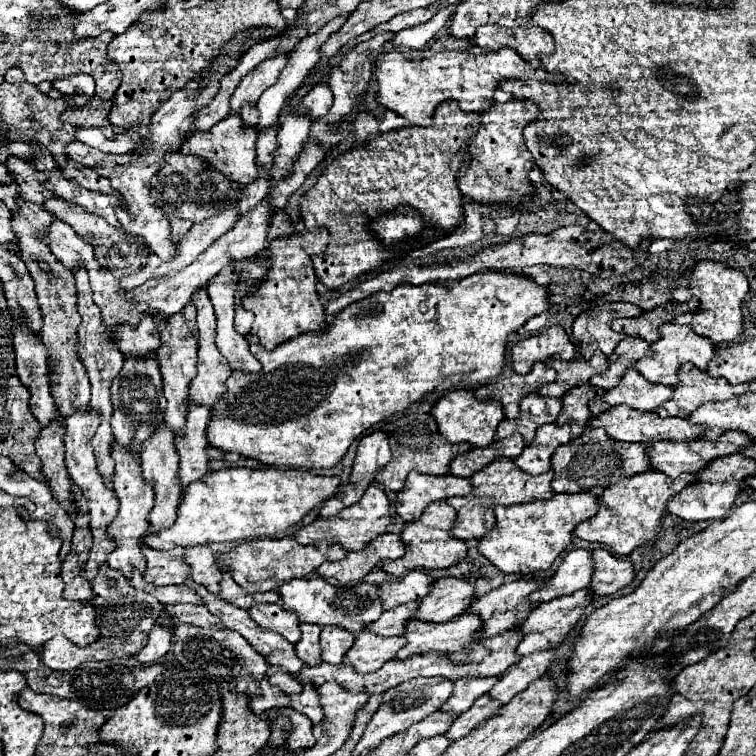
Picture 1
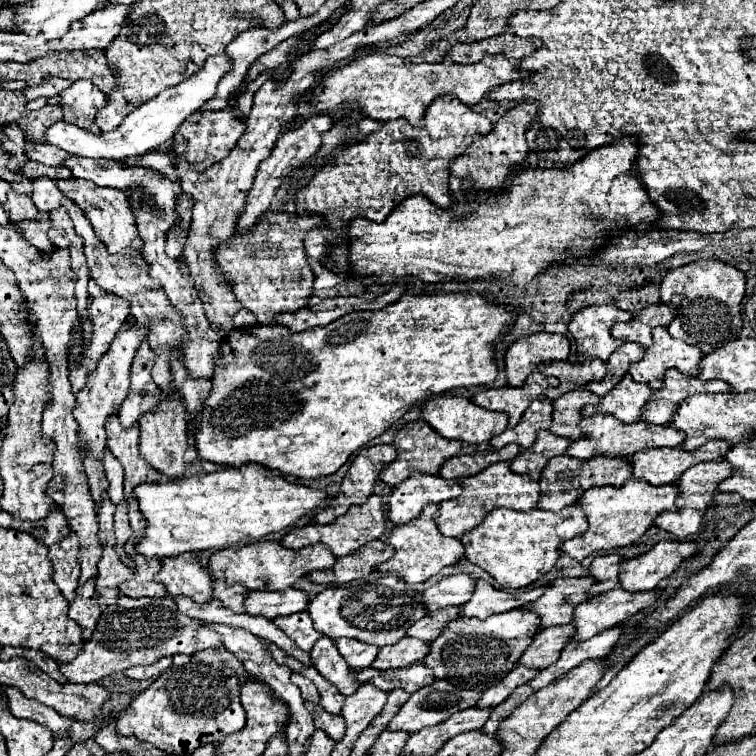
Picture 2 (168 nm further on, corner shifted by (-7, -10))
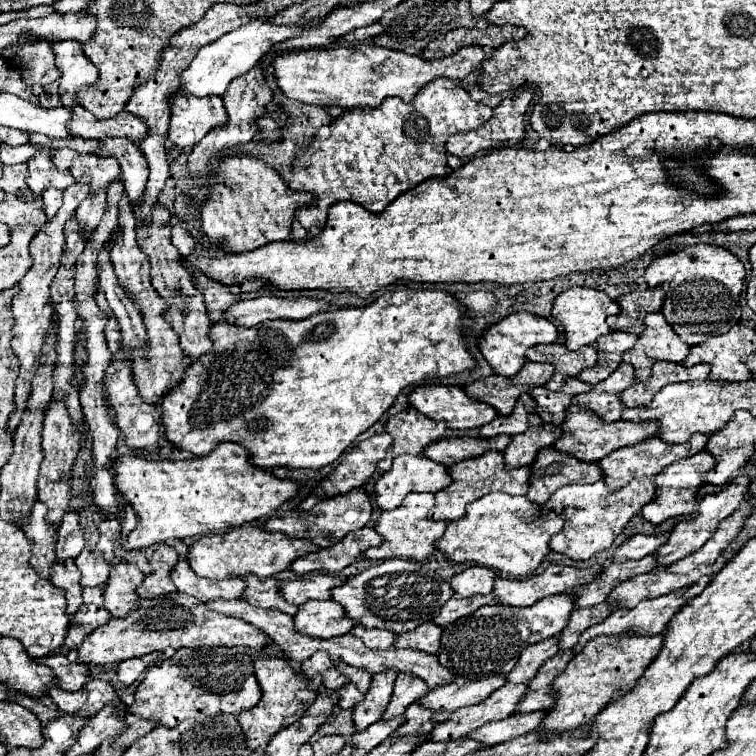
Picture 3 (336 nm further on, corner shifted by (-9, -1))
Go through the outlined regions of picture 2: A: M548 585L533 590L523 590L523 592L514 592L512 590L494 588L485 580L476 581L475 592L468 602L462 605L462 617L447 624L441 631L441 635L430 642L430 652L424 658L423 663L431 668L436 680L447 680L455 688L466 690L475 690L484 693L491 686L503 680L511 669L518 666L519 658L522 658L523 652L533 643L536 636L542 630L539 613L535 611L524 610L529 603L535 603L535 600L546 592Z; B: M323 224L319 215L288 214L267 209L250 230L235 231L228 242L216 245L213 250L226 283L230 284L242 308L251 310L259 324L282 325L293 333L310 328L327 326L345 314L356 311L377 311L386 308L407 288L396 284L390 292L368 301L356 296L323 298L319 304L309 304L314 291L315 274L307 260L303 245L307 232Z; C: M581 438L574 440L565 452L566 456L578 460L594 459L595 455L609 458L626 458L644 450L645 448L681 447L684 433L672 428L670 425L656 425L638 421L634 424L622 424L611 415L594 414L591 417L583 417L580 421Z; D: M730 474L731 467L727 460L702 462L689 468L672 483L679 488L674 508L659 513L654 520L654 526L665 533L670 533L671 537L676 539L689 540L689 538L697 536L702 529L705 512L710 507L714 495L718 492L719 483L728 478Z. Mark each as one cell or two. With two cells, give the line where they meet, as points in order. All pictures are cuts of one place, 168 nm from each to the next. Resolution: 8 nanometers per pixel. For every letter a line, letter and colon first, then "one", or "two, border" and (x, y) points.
A: two, border (523, 609), (518, 608), (493, 613), (483, 619), (473, 616), (462, 617)
B: two, border (309, 304), (303, 305), (291, 312), (280, 312), (273, 319), (274, 322)
C: one
D: one

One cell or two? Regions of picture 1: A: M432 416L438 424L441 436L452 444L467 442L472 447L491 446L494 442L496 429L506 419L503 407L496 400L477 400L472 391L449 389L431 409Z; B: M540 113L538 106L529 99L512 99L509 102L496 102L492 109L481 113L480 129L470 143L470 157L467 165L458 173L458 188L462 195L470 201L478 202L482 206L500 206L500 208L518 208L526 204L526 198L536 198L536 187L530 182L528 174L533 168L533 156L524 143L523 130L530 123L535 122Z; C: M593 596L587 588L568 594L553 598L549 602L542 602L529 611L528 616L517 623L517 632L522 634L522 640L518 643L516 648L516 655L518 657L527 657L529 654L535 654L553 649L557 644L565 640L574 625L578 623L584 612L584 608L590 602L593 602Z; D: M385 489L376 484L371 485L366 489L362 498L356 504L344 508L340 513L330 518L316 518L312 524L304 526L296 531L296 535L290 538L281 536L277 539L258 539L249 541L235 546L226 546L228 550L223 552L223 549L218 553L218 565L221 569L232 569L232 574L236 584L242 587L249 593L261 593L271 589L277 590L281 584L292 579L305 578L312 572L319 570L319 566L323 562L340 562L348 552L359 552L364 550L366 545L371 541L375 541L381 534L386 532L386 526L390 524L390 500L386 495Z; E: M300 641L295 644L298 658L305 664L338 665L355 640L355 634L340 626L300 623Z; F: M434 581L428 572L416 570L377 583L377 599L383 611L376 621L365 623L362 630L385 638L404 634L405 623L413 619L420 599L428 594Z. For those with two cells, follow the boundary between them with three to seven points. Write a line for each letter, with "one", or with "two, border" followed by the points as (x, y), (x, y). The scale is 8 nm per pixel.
A: one
B: one
C: one
D: two, border (293, 538), (304, 545), (314, 544), (321, 540), (335, 540), (348, 551)
E: two, border (321, 627), (318, 637), (321, 662)
F: two, border (418, 601), (407, 601), (383, 611)

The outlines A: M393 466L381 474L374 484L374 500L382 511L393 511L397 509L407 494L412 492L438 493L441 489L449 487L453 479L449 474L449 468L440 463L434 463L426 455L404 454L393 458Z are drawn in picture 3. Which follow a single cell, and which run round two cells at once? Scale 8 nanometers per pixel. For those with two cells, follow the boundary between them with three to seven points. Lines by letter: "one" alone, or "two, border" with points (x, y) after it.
A: one

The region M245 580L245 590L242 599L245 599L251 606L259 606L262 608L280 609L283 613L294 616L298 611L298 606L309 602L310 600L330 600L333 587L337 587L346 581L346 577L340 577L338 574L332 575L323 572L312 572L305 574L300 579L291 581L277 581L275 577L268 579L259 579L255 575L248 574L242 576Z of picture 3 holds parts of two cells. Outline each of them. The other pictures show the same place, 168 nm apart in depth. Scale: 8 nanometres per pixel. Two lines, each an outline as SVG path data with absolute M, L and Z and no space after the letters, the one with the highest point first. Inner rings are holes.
M323 572L305 574L300 579L278 581L279 595L291 605L300 606L310 600L330 600L333 587L346 581L346 577Z
M248 574L242 576L245 580L245 590L242 599L245 599L251 606L262 608L280 609L283 613L294 616L298 611L298 606L291 605L279 595L278 581L275 577L259 579L255 575Z

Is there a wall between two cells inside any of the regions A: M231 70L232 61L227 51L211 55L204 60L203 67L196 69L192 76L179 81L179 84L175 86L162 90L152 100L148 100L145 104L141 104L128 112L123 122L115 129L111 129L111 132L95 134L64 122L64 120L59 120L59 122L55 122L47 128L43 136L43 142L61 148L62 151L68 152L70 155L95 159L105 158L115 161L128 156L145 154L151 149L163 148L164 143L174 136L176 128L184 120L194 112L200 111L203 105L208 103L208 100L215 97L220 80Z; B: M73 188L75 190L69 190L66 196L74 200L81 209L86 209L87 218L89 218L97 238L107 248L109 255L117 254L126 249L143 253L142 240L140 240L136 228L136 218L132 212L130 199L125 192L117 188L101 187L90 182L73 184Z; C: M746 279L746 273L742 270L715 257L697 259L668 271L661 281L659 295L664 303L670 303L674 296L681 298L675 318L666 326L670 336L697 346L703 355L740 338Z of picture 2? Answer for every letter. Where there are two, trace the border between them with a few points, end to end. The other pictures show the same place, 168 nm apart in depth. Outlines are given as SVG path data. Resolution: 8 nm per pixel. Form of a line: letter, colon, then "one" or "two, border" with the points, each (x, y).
A: one
B: one
C: one

